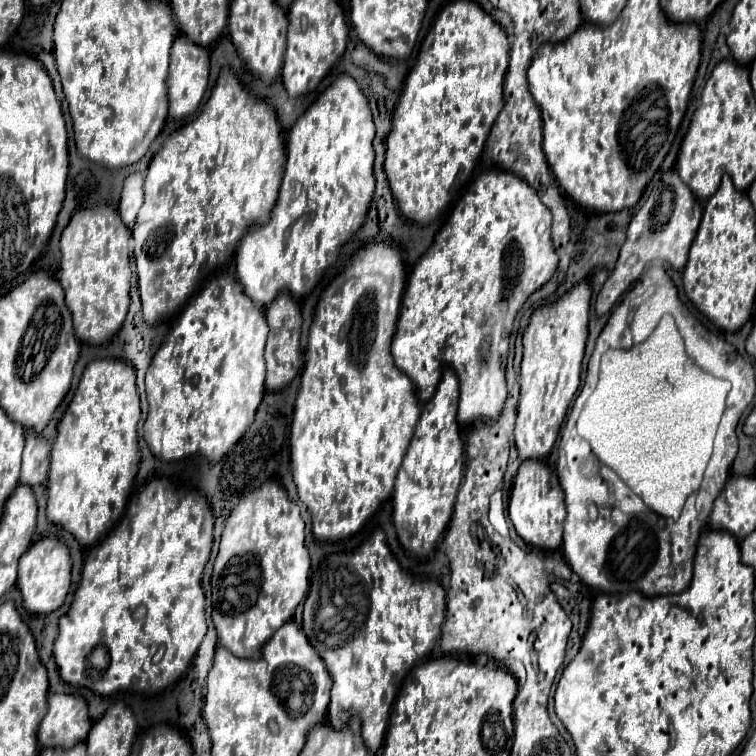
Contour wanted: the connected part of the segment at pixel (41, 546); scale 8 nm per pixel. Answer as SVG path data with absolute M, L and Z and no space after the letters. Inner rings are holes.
M45 536L31 544L31 548L19 560L19 580L17 586L23 594L23 606L35 614L49 614L57 610L71 586L71 554L69 546L53 536Z

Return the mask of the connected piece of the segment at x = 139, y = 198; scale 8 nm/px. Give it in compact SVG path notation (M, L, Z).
M133 172L123 182L119 214L129 228L135 224L135 216L143 204L143 178L145 176L141 172Z

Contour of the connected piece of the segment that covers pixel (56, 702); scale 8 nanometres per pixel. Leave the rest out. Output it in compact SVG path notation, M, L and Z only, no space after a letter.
M49 694L49 710L39 726L39 744L45 748L71 748L91 730L89 706L77 694Z

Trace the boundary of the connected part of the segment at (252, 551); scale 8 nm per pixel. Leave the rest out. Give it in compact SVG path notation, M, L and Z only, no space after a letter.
M277 480L263 482L251 496L239 500L225 520L225 530L221 534L219 554L213 566L211 586L213 586L213 624L219 636L219 644L225 646L235 656L259 656L259 648L293 618L295 608L307 594L309 586L309 552L305 548L305 524L283 484Z

